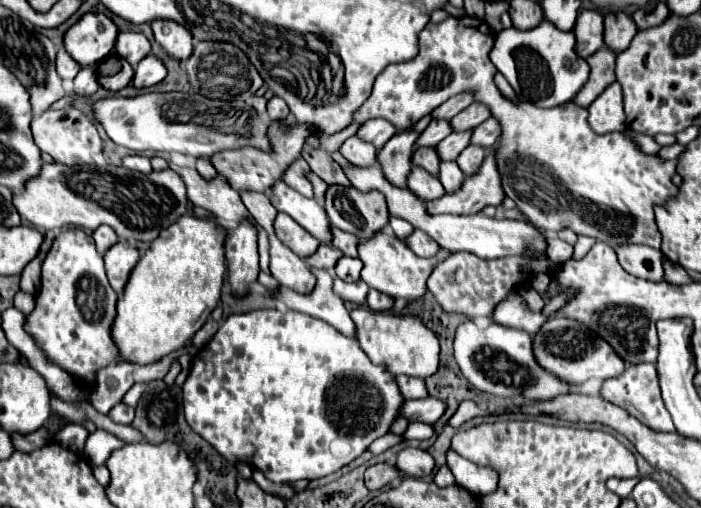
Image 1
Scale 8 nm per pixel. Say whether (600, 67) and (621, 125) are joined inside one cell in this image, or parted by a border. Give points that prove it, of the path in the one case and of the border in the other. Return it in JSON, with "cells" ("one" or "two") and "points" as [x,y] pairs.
{"cells":"two","points":[[588,108],[609,85],[617,82]]}

